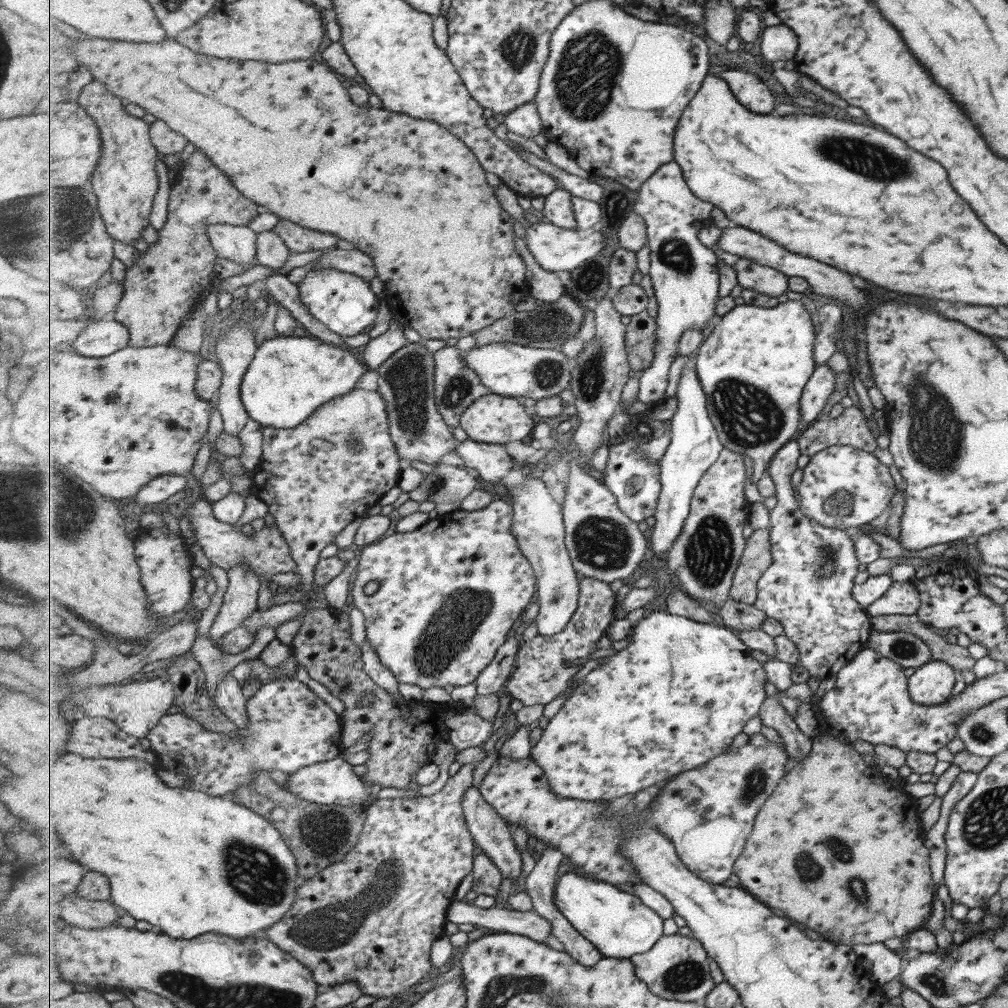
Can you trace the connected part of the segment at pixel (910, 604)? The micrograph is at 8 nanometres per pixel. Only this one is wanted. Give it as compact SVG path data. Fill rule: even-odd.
M892 581L889 588L875 602L865 608L865 612L869 616L915 615L919 599L918 592L911 582Z

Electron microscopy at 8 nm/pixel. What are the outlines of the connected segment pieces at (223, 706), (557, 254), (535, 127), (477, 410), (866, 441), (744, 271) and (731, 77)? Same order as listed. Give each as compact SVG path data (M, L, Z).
M231 673L222 680L214 694L219 708L240 728L248 728L250 720L247 696L243 694L242 684Z
M537 221L526 228L526 244L537 262L545 269L551 272L563 272L563 270L572 271L581 266L594 253L599 254L601 247L605 246L603 235L600 231L590 236L581 238L577 232L579 228L561 228L551 222Z
M534 101L516 108L511 114L505 114L504 124L511 133L531 139L539 136L544 128Z
M489 394L479 398L462 415L460 424L468 435L468 439L483 442L483 444L497 445L525 440L535 429L535 419L531 418L531 410L524 406L521 399L509 398L499 394Z
M853 405L835 418L817 418L796 440L802 454L809 457L829 446L851 446L871 453L877 449L866 418Z
M739 259L733 266L738 284L745 289L756 290L778 297L790 290L790 277L775 267L763 266L751 259Z
M729 68L720 73L720 77L729 83L738 101L756 113L773 113L781 99L757 75L744 69Z

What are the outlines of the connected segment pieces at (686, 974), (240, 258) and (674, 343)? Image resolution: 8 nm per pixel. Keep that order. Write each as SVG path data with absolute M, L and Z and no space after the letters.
M663 935L651 950L632 956L636 973L653 994L661 998L697 1002L716 988L711 976L711 957L695 936Z
M210 224L208 233L218 256L242 264L245 269L257 262L258 234L251 227Z
M677 162L664 165L662 169L649 178L641 189L638 189L638 197L634 210L637 211L648 226L649 248L650 248L650 269L649 275L652 280L655 296L658 302L658 315L656 317L656 355L653 364L648 370L639 374L641 389L637 395L637 402L645 404L647 408L665 400L667 394L667 384L669 384L669 368L677 360L677 350L679 350L679 340L683 334L691 328L705 330L709 320L715 315L715 306L719 302L719 265L721 259L717 253L705 246L699 238L699 231L704 228L712 227L713 221L711 211L717 207L712 202L703 200L693 194L682 167Z

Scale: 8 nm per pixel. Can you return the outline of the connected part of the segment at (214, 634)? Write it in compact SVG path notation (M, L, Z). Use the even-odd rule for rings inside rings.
M243 563L230 568L228 577L230 578L230 585L224 603L209 630L209 637L216 644L215 648L223 656L229 656L229 653L225 653L223 647L218 646L218 640L227 634L227 631L241 627L257 610L259 590L261 590L261 582L256 572Z

